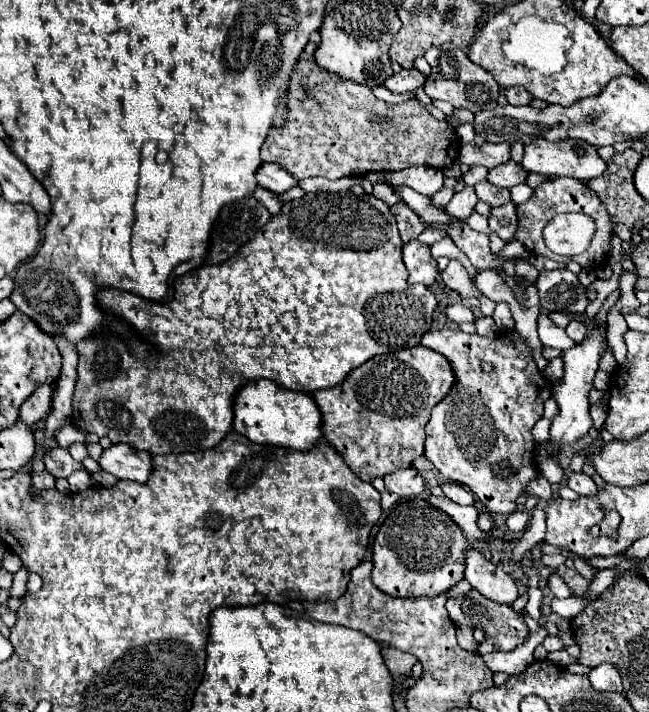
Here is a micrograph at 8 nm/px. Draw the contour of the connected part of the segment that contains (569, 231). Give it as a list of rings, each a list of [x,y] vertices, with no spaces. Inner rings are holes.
[[[557,214],[543,230],[545,244],[551,252],[561,256],[575,256],[585,252],[595,232],[593,220],[585,214]]]

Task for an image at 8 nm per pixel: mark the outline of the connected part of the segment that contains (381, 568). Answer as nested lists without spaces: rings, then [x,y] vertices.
[[[421,498],[399,502],[381,524],[375,538],[375,550],[371,556],[373,584],[381,592],[399,598],[439,596],[463,580],[463,552],[469,548],[471,546],[463,538],[461,528],[435,506]]]

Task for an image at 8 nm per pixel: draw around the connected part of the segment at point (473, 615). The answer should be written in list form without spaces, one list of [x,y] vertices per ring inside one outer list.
[[[471,590],[467,594],[461,594],[457,598],[449,598],[447,600],[447,612],[451,616],[451,620],[459,626],[471,626],[471,628],[483,628],[487,638],[485,642],[479,644],[479,654],[489,654],[489,652],[509,652],[511,648],[517,648],[519,644],[523,644],[525,640],[525,622],[521,612],[515,612],[511,606],[505,604],[497,604],[485,596],[481,596],[477,590]]]

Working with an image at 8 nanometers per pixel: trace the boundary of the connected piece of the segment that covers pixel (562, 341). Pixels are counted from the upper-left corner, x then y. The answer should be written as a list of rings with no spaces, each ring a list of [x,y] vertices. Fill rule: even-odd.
[[[547,314],[537,316],[537,326],[539,326],[539,340],[543,342],[543,346],[553,346],[559,350],[569,350],[571,346],[575,346],[575,342],[565,334],[565,330],[555,326]]]

